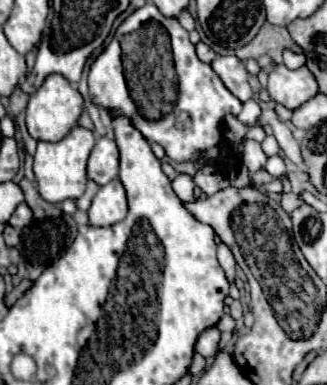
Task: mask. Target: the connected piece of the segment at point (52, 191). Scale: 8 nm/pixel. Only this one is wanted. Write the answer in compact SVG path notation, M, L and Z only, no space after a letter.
M79 125L73 127L73 131L57 143L39 141L37 153L33 157L35 159L33 171L35 171L39 195L49 203L63 203L65 199L79 199L85 191L85 183L87 183L85 165L87 165L87 159L89 159L89 153L93 147L95 147L93 133L89 129L79 127Z

